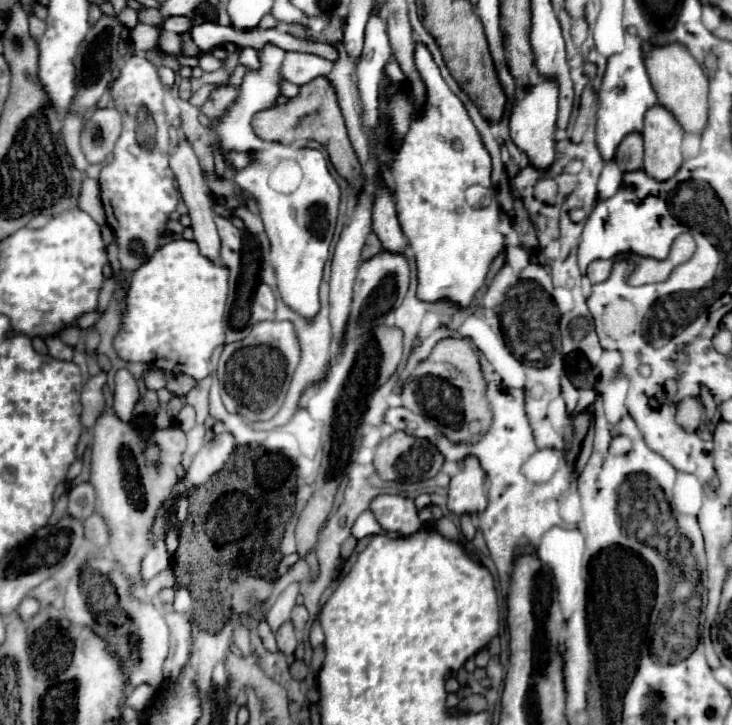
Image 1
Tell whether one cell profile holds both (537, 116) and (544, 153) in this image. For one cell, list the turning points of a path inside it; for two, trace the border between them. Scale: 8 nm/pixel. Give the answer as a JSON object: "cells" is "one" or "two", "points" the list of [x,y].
{"cells":"one","points":[[538,135]]}

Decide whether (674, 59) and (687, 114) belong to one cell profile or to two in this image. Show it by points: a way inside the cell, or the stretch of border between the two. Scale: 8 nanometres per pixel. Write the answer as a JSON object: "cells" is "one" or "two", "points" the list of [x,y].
{"cells":"one","points":[[683,86]]}

